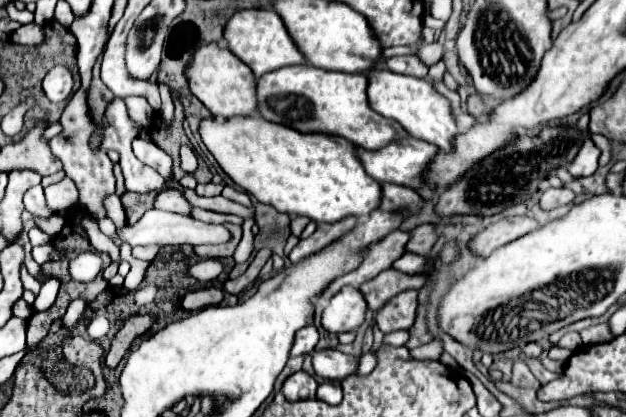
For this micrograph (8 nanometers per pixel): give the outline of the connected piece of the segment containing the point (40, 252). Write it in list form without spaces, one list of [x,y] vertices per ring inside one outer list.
[[[41,245],[41,247],[33,247],[33,259],[43,265],[45,261],[49,259],[59,259],[63,253],[61,251],[55,251],[51,245]]]

